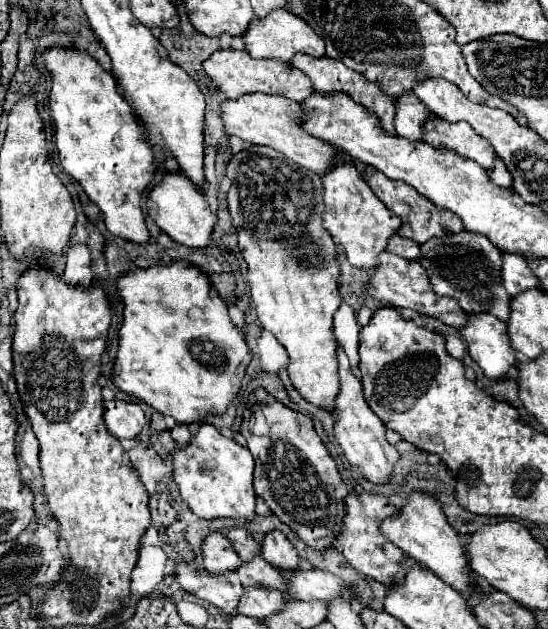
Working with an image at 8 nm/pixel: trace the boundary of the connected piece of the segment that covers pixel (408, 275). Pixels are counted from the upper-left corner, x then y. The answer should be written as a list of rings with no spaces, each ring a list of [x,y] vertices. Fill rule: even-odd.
[[[392,253],[380,255],[380,265],[376,267],[376,273],[368,283],[368,293],[372,297],[380,299],[384,305],[420,311],[422,315],[436,317],[444,324],[452,325],[454,329],[458,329],[458,327],[462,327],[462,323],[466,323],[466,313],[462,311],[462,307],[458,307],[458,303],[454,303],[454,298],[445,296],[445,303],[442,301],[438,303],[440,296],[434,295],[434,291],[430,291],[430,279],[426,275],[426,269],[418,261],[410,261],[410,259],[392,255]]]

